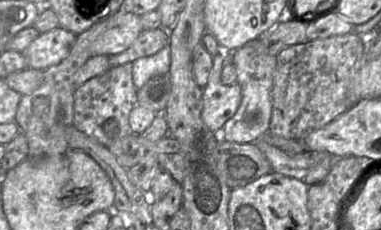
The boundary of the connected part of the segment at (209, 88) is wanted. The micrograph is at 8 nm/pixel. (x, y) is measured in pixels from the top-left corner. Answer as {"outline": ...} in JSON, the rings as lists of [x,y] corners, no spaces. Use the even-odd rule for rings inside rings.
{"outline":[[[221,48],[213,56],[213,68],[203,88],[201,118],[205,125],[215,133],[220,133],[225,123],[235,115],[242,99],[239,84],[234,83],[227,86],[221,80],[223,67],[231,63],[231,53]]]}

